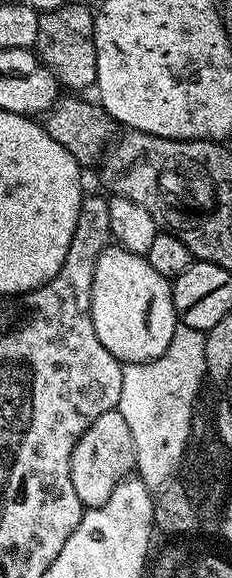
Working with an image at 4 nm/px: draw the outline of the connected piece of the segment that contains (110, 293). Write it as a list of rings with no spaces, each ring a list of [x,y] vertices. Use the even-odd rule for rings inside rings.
[[[116,245],[103,249],[95,265],[91,317],[95,333],[99,333],[99,341],[103,341],[103,349],[122,364],[158,359],[167,345],[171,345],[171,337],[175,337],[179,325],[170,280],[159,277],[143,255]]]

